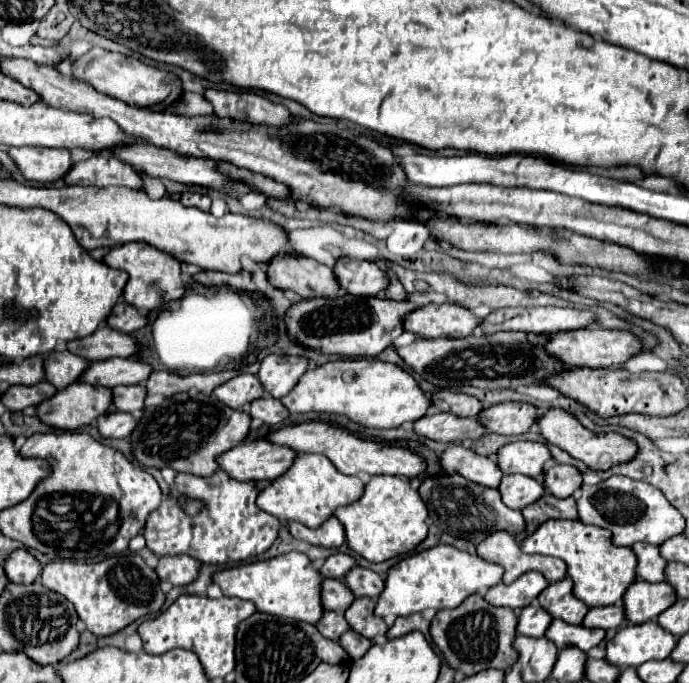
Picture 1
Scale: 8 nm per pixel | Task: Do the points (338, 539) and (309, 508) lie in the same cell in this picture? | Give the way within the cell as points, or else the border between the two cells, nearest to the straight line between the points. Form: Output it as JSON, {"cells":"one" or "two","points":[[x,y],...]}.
{"cells":"two","points":[[288,522],[296,521],[305,524],[308,528],[319,528],[328,518],[334,515]]}

